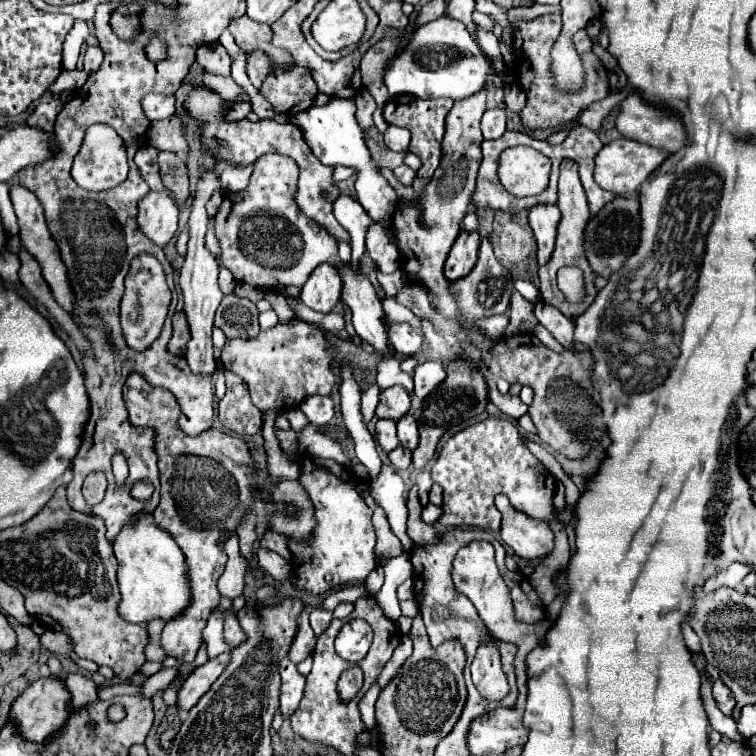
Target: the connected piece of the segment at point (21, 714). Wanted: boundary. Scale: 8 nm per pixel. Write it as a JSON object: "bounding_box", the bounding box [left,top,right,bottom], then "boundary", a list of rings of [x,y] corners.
{"bounding_box":[9,676,71,744],"boundary":[[[55,676],[39,678],[35,682],[31,682],[23,694],[17,696],[17,700],[13,702],[13,706],[9,710],[9,722],[15,726],[17,734],[21,734],[21,738],[25,738],[27,742],[33,742],[33,744],[41,744],[49,734],[59,730],[65,724],[65,720],[69,718],[69,712],[67,712],[69,700],[71,700],[71,694],[65,690],[65,686],[59,678],[55,678]]]}

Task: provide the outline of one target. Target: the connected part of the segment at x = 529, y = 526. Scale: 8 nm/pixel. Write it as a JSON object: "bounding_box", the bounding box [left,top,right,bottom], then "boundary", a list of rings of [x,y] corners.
{"bounding_box":[495,496,553,560],"boundary":[[[507,496],[495,498],[497,510],[503,514],[501,540],[525,560],[545,558],[553,550],[553,532],[543,520],[533,520],[527,514],[515,510]]]}

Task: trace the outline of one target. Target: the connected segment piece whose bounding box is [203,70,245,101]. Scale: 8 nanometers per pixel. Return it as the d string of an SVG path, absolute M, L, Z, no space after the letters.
M204 70L203 82L206 86L220 93L226 100L233 101L236 97L238 97L238 95L245 93L243 88L238 86L231 76L216 76Z

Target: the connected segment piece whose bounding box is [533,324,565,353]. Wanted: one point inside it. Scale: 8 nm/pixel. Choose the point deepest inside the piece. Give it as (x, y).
(542, 333)

